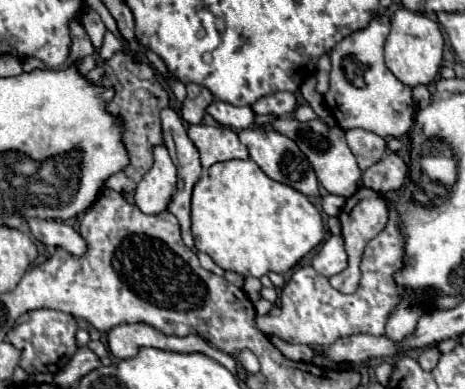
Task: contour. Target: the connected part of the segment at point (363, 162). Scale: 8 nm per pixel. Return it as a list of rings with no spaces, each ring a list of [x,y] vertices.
[[[349,129],[349,131],[345,131],[345,137],[349,143],[349,149],[353,151],[353,155],[359,161],[362,172],[367,167],[371,167],[373,163],[377,163],[387,149],[383,137],[371,133],[371,131],[365,131],[365,129]]]

